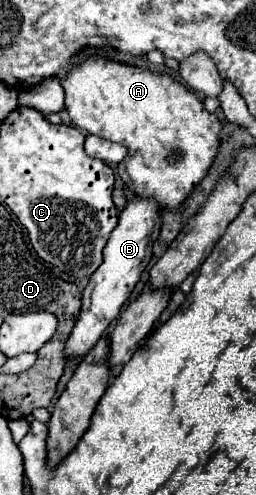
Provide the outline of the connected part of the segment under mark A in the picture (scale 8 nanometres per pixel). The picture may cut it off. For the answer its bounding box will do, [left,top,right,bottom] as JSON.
[60,55,222,209]

